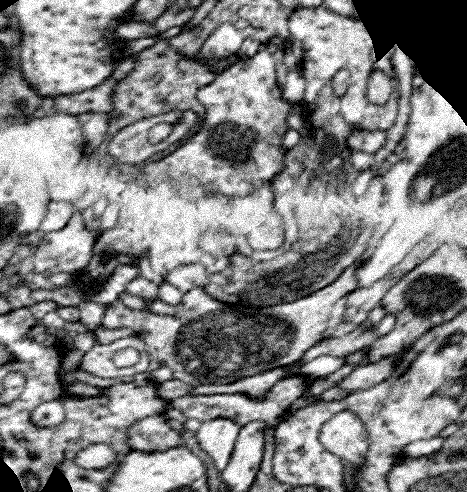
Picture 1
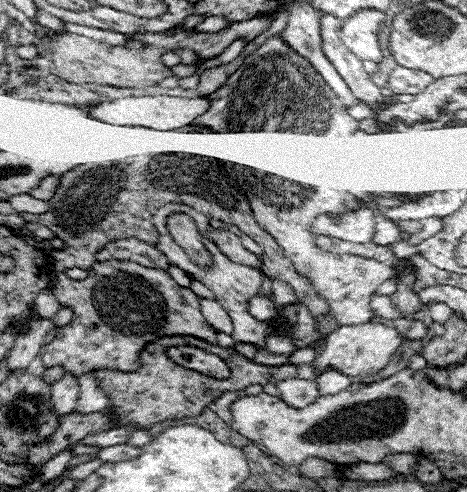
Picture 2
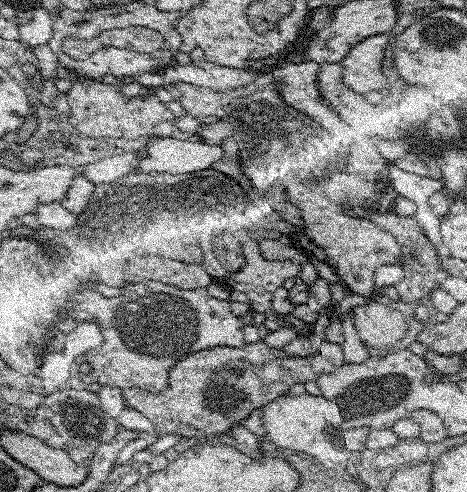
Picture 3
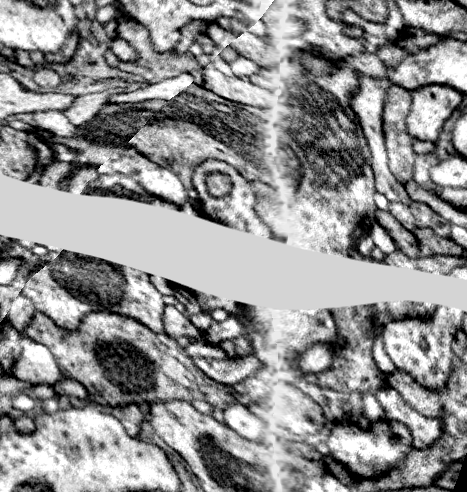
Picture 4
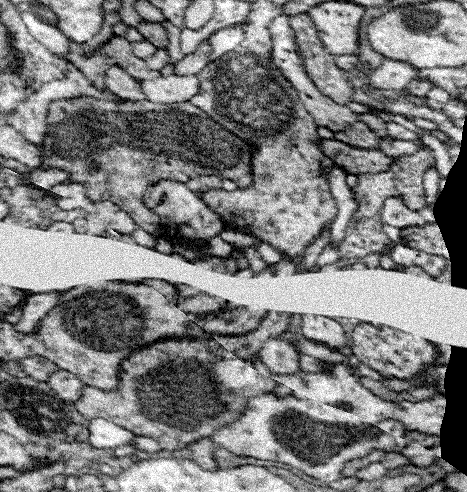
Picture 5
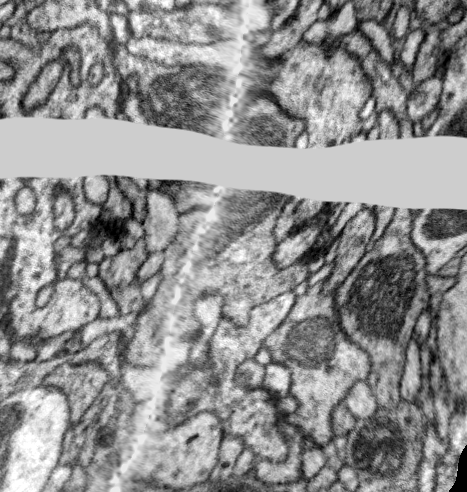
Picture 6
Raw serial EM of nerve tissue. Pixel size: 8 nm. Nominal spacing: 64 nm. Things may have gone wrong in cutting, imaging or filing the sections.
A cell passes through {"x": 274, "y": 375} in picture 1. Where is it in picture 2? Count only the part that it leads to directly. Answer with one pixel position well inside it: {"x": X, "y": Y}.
{"x": 303, "y": 29}

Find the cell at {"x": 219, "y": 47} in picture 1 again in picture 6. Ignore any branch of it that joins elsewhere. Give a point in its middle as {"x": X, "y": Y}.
{"x": 361, "y": 400}

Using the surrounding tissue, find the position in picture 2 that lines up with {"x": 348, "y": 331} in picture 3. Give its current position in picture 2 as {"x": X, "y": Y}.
{"x": 331, "y": 364}

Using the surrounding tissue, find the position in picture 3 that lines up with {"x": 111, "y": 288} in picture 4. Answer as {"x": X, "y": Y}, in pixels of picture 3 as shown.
{"x": 186, "y": 328}

